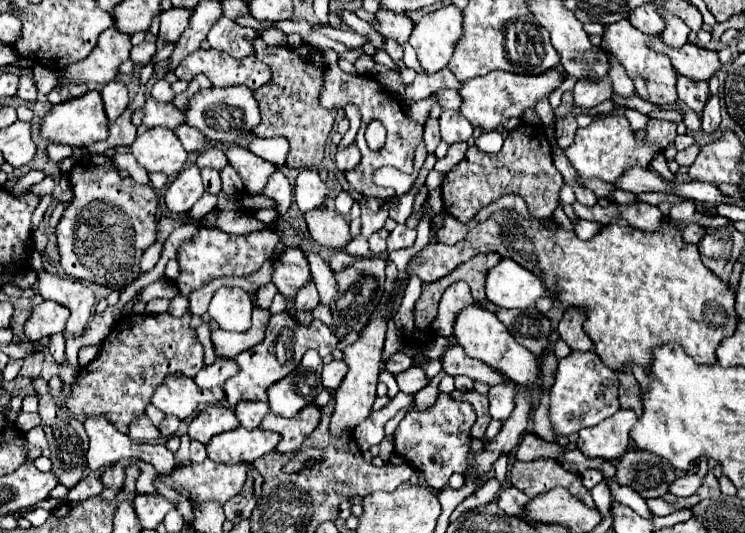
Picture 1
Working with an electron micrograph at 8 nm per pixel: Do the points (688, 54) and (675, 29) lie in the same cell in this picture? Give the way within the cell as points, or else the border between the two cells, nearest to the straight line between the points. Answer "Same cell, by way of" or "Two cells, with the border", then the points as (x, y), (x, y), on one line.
Two cells, with the border (661, 39), (672, 48), (681, 48), (681, 45), (687, 44), (687, 42)

